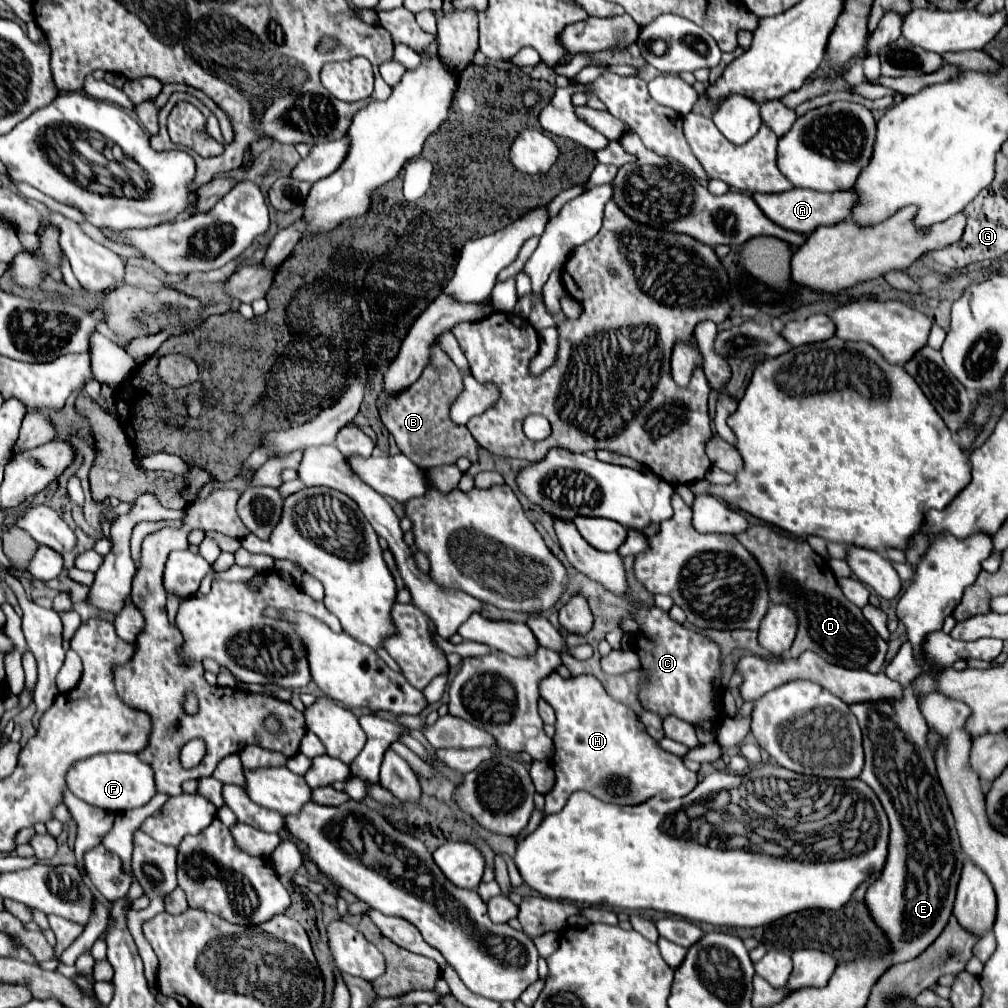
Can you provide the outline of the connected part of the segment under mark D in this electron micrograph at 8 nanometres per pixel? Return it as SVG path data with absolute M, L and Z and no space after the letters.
M768 524L750 526L746 532L736 536L750 552L754 552L758 564L766 572L766 580L770 582L770 600L772 604L786 602L796 610L798 616L798 634L790 648L790 656L800 656L810 650L830 660L830 664L838 664L842 668L866 670L872 674L882 672L884 656L888 650L886 640L874 632L870 622L862 616L862 610L854 606L840 590L834 574L828 568L828 562L820 558L808 542L794 540L790 536L778 534Z

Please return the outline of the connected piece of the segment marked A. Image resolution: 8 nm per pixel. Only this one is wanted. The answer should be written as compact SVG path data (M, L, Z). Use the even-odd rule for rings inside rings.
M792 188L788 192L780 192L780 194L754 194L756 204L762 208L762 212L774 220L776 224L780 224L782 228L790 228L792 232L814 232L818 226L830 226L830 224L838 224L850 218L854 206L858 204L858 194L850 188L850 190L842 190L842 192L818 192L818 190L810 190L810 188Z

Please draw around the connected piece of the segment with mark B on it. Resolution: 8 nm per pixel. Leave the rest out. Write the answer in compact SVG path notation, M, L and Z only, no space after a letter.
M436 344L430 368L426 368L426 372L406 392L396 396L382 412L382 422L394 436L400 452L424 470L442 464L454 464L462 456L474 462L474 456L480 448L478 442L472 440L468 428L444 426L444 420L448 418L448 408L452 400L460 394L460 378L458 372L454 372L454 364L446 360L446 356L442 356L442 350Z

